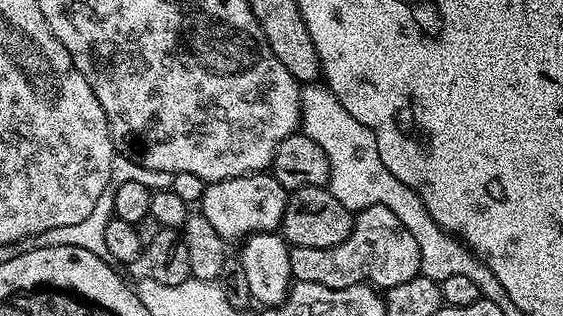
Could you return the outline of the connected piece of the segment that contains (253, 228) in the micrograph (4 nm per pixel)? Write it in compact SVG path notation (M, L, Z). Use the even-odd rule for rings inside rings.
M270 173L243 175L207 184L198 200L198 211L226 241L243 240L252 234L275 232L281 226L289 192Z

